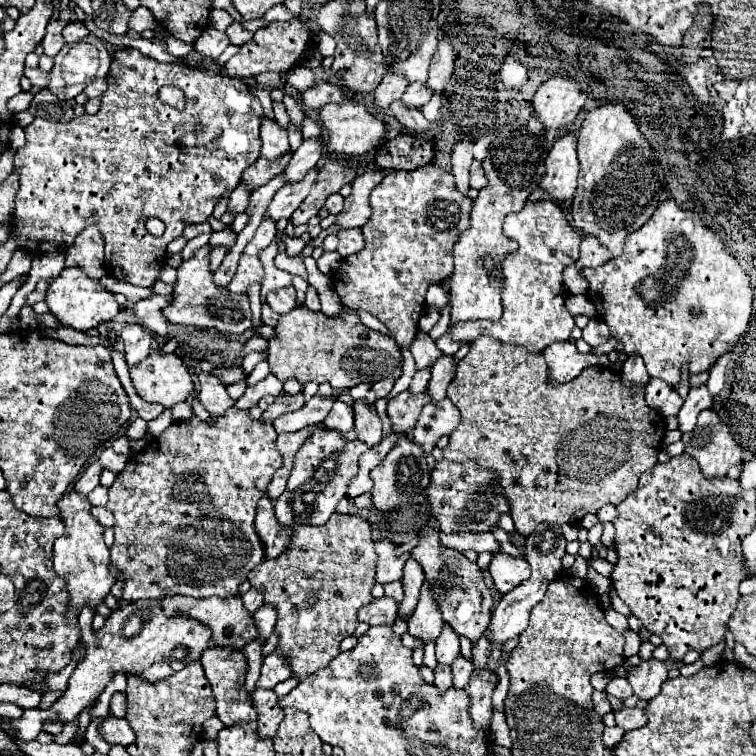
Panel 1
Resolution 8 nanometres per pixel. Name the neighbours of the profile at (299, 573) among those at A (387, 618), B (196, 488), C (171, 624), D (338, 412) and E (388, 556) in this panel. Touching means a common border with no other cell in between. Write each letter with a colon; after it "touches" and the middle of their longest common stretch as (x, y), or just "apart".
A: touches (362, 607)
B: touches (254, 567)
C: apart
D: apart
E: touches (377, 560)

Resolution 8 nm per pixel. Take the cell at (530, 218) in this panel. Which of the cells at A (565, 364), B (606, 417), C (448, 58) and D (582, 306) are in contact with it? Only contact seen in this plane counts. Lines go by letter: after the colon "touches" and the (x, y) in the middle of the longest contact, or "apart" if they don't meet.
A: touches (553, 343)
B: touches (506, 343)
C: apart
D: touches (566, 307)

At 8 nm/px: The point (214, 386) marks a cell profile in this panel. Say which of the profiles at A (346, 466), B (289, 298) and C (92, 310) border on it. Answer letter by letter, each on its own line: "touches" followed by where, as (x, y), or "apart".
A: apart
B: apart
C: apart

